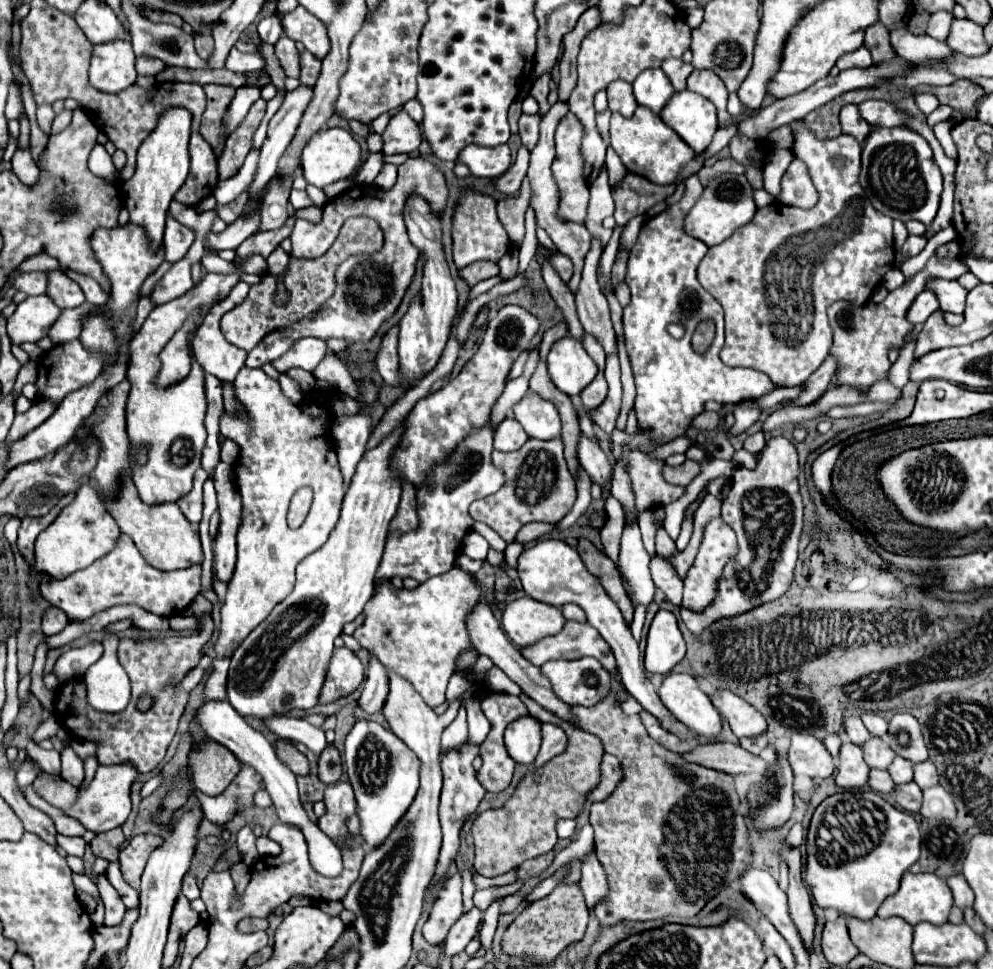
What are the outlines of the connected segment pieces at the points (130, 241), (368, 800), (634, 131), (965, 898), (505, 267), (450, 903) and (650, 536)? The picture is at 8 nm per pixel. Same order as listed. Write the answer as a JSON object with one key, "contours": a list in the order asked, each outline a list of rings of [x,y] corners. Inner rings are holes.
{"contours":[[[[127,224],[125,228],[117,226],[113,230],[101,228],[93,234],[91,244],[93,244],[95,256],[99,258],[99,262],[105,268],[105,274],[111,280],[111,298],[109,298],[107,306],[109,306],[109,314],[117,320],[117,326],[113,332],[117,336],[129,336],[131,322],[135,318],[135,308],[139,302],[139,288],[145,282],[145,278],[163,262],[163,246],[159,248],[157,254],[153,254],[149,248],[149,242],[145,238],[145,232],[133,224]]],[[[359,720],[355,722],[353,730],[345,738],[345,752],[343,758],[347,760],[347,776],[355,792],[357,800],[357,816],[361,822],[359,836],[369,848],[379,848],[387,840],[387,836],[393,832],[397,822],[405,816],[409,810],[409,804],[413,802],[417,788],[419,788],[419,760],[413,756],[413,752],[389,732],[389,728],[371,722],[371,720]],[[379,750],[387,752],[387,770],[385,780],[379,786],[375,778],[375,760],[379,760]]],[[[639,106],[631,118],[623,118],[621,114],[613,112],[609,132],[611,148],[619,154],[625,168],[645,176],[653,184],[673,184],[677,172],[695,156],[693,148],[689,148],[681,136],[677,136],[677,132],[663,124],[663,120],[645,106]]],[[[955,874],[955,876],[947,876],[945,880],[953,892],[955,898],[955,906],[959,908],[967,908],[973,904],[973,890],[969,888],[967,880],[963,878],[963,874]]],[[[513,246],[501,260],[499,260],[499,266],[501,266],[501,276],[503,278],[513,278],[515,276],[515,270],[517,270],[517,246]]],[[[449,876],[443,888],[437,894],[437,900],[431,908],[429,920],[423,924],[423,938],[429,944],[439,944],[445,940],[449,928],[459,920],[463,914],[461,904],[461,880],[457,876]]],[[[645,510],[639,518],[639,528],[641,528],[641,534],[643,534],[643,542],[645,542],[645,550],[649,552],[649,556],[653,558],[655,556],[655,532],[659,530],[655,526],[655,516],[651,510]]]]}

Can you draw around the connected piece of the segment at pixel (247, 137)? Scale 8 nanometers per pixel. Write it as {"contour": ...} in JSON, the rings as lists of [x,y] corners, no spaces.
{"contour":[[[257,100],[251,106],[249,114],[243,118],[243,122],[237,126],[237,130],[229,136],[225,152],[219,158],[219,180],[231,178],[237,172],[237,168],[243,164],[245,156],[251,150],[251,140],[263,120],[263,114],[265,114],[265,100]]]}

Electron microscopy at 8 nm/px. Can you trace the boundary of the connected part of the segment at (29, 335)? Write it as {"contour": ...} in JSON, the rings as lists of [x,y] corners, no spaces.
{"contour":[[[33,296],[17,304],[13,316],[7,318],[7,334],[11,344],[39,342],[47,336],[49,328],[59,316],[59,308],[47,296]]]}

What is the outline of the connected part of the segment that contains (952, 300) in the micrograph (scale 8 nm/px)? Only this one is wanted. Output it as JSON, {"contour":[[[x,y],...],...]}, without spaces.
{"contour":[[[933,280],[933,284],[929,284],[929,288],[933,288],[937,292],[937,298],[941,302],[943,312],[963,314],[967,290],[959,282],[955,282],[955,280]]]}

